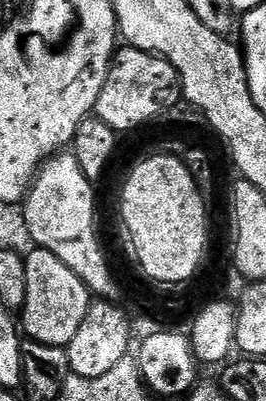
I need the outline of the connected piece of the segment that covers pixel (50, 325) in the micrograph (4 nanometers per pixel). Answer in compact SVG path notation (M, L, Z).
M38 247L32 250L32 253L28 252L25 257L25 303L21 310L22 332L32 341L65 347L71 342L73 335L77 335L77 327L81 327L89 311L93 294L85 287L85 283L81 283L81 279L77 279L77 275L73 275L73 271L69 271L69 267L65 267L65 263L61 263L61 259L57 259L57 255L53 255L53 251L45 251Z

